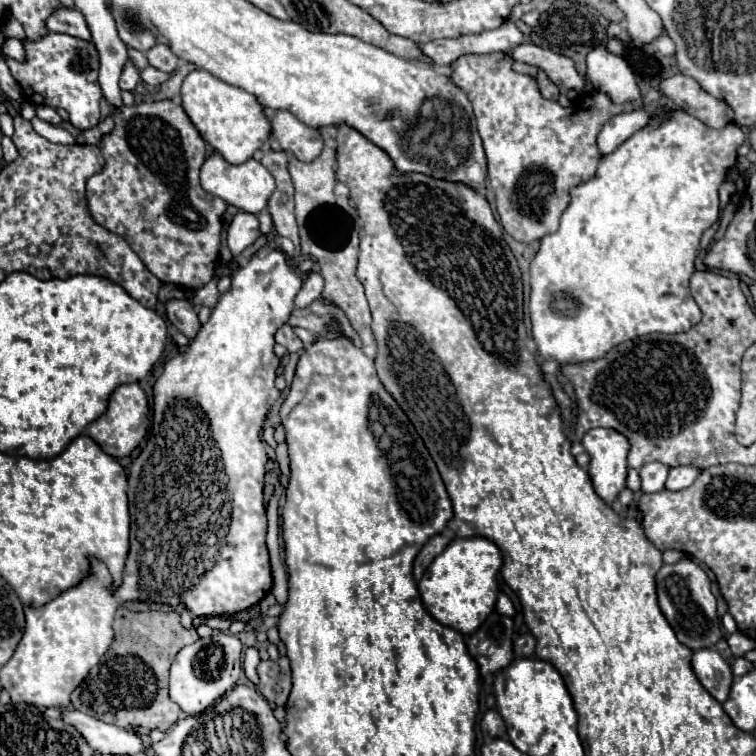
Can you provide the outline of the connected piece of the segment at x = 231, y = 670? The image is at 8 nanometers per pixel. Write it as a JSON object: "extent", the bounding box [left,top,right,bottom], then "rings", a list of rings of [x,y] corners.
{"extent":[170,633,242,715],"rings":[[[212,633],[206,639],[198,639],[196,643],[184,647],[172,667],[170,667],[170,697],[180,705],[188,715],[200,715],[208,707],[214,705],[218,697],[222,697],[240,677],[242,671],[242,643],[234,635]]]}

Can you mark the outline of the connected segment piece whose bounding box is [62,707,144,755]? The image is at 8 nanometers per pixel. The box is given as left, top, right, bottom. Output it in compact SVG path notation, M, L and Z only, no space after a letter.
M72 707L62 709L62 721L74 725L94 751L112 753L112 755L132 755L144 751L142 741L132 731L120 729L116 725L108 725Z

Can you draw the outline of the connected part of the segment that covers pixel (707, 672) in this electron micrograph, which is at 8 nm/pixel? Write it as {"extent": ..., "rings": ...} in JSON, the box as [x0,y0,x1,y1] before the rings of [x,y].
{"extent":[692,649,734,703],"rings":[[[700,649],[692,655],[692,669],[704,689],[720,703],[728,699],[728,691],[732,687],[734,675],[730,665],[720,657],[714,649]]]}

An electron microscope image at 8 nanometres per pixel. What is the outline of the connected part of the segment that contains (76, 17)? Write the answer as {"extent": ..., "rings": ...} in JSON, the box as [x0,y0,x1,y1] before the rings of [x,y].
{"extent":[46,5,90,41],"rings":[[[60,5],[46,19],[46,27],[48,27],[48,31],[54,31],[54,33],[68,33],[68,35],[74,35],[74,37],[80,37],[86,41],[90,39],[90,31],[84,21],[84,15],[78,9],[70,9],[64,5]]]}

